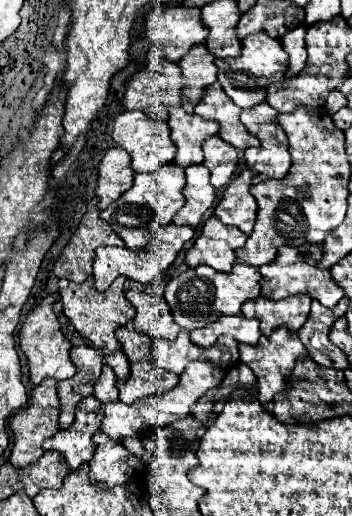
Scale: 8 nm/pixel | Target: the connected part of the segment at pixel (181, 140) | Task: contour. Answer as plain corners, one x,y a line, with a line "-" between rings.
182,108
168,110
168,126
172,130
172,140
178,148
174,156
174,164
186,168
202,162
202,140
214,136
218,132
218,124
212,120
204,120
196,114
188,114

